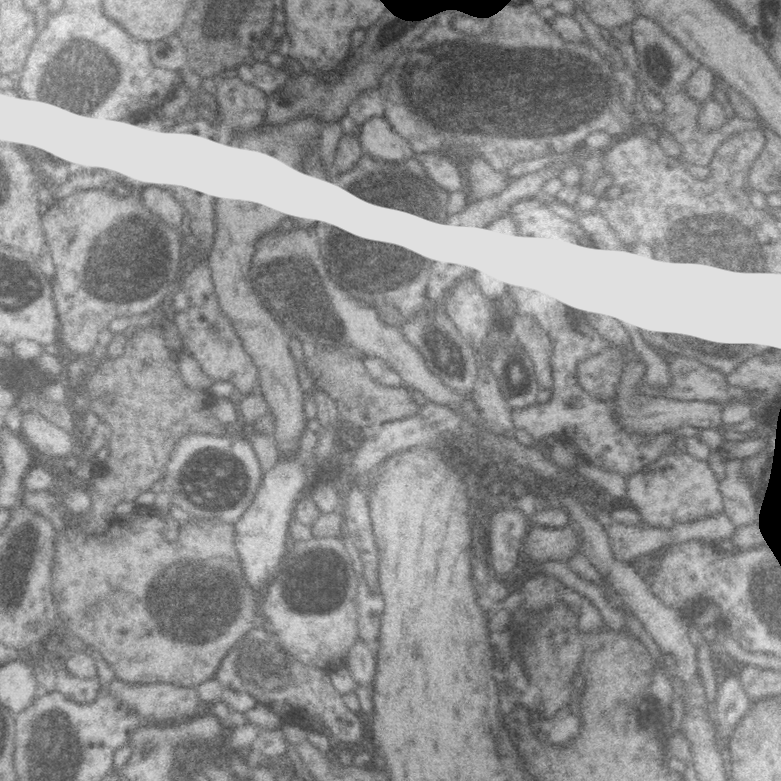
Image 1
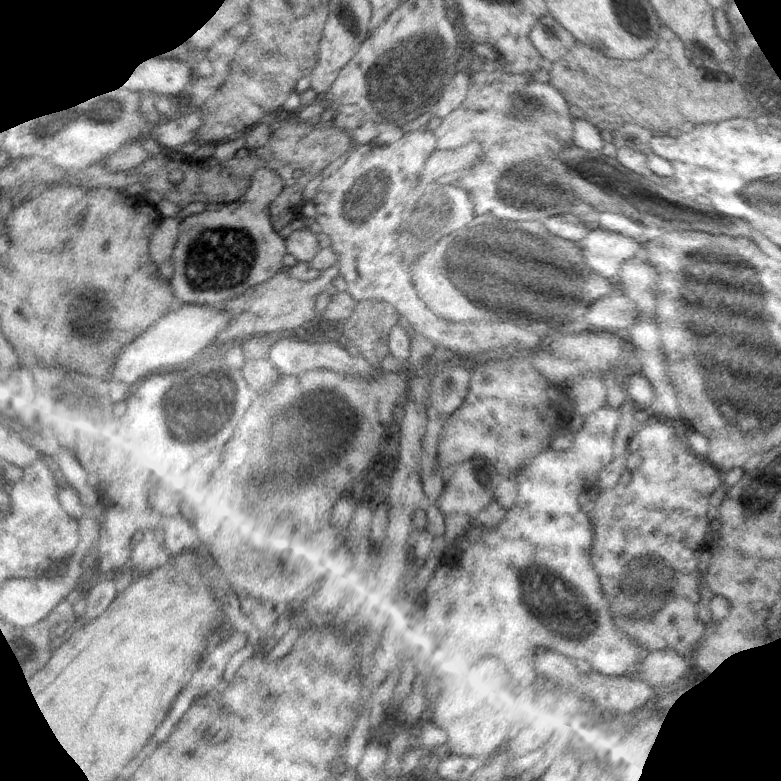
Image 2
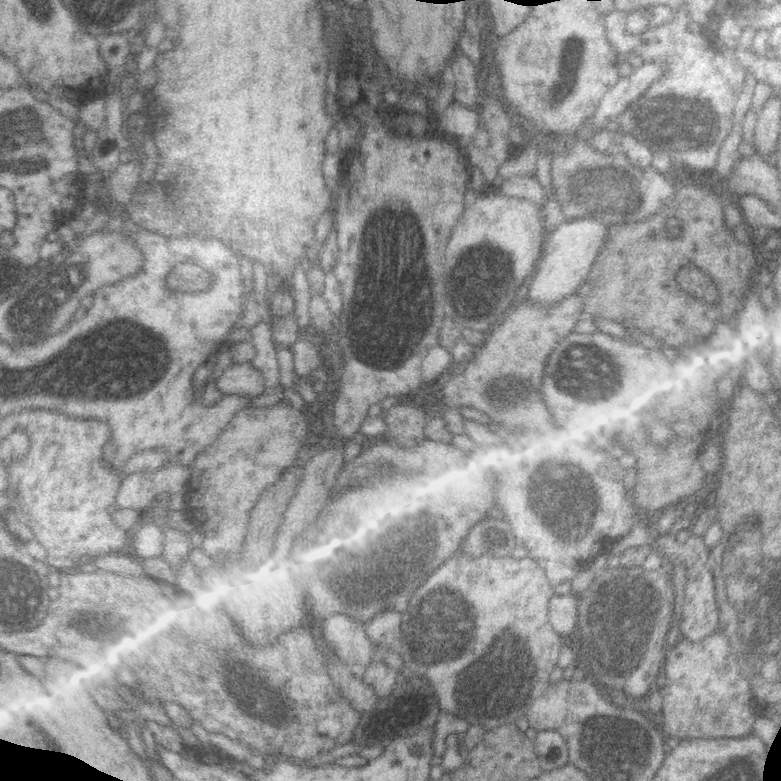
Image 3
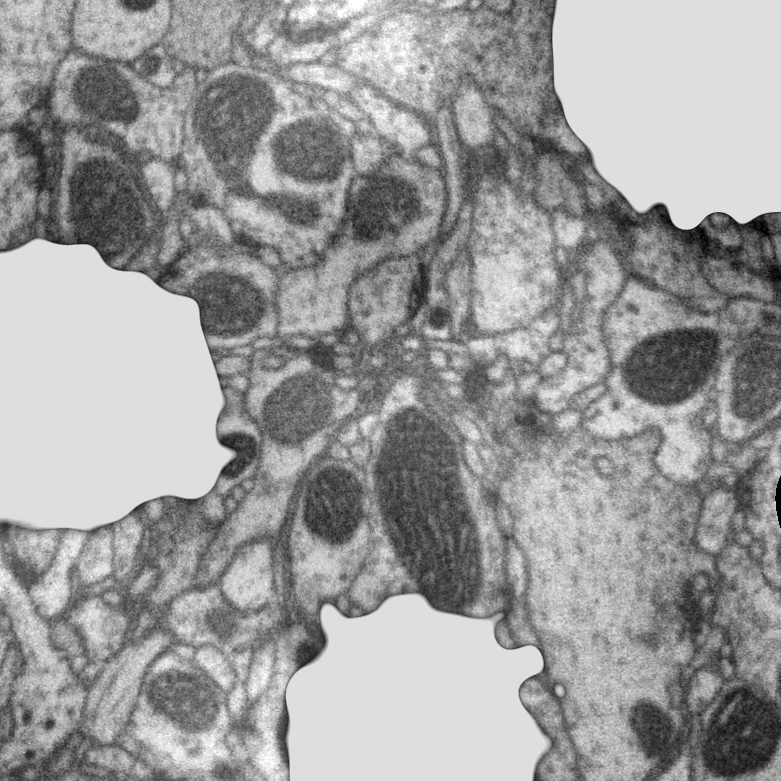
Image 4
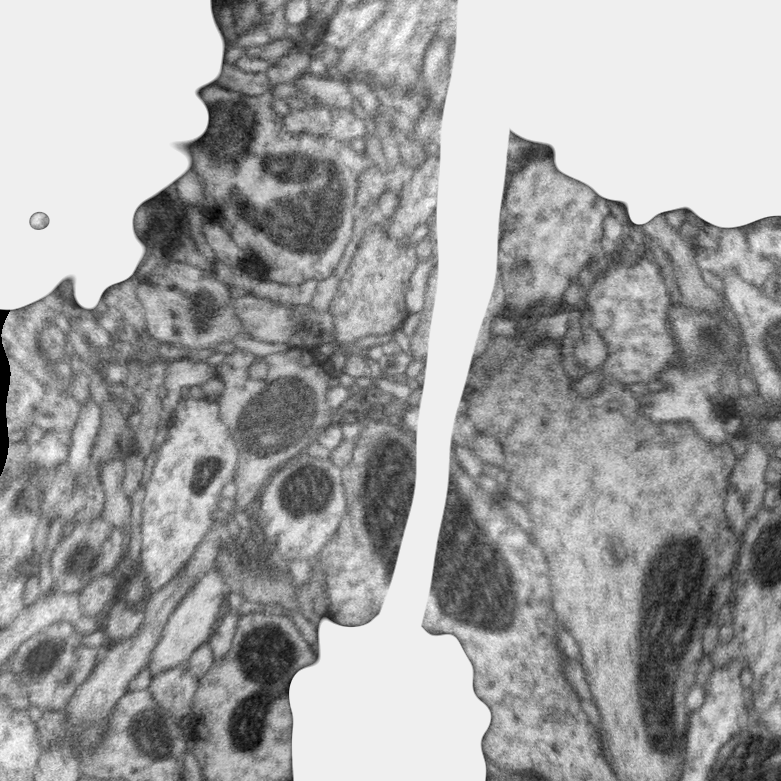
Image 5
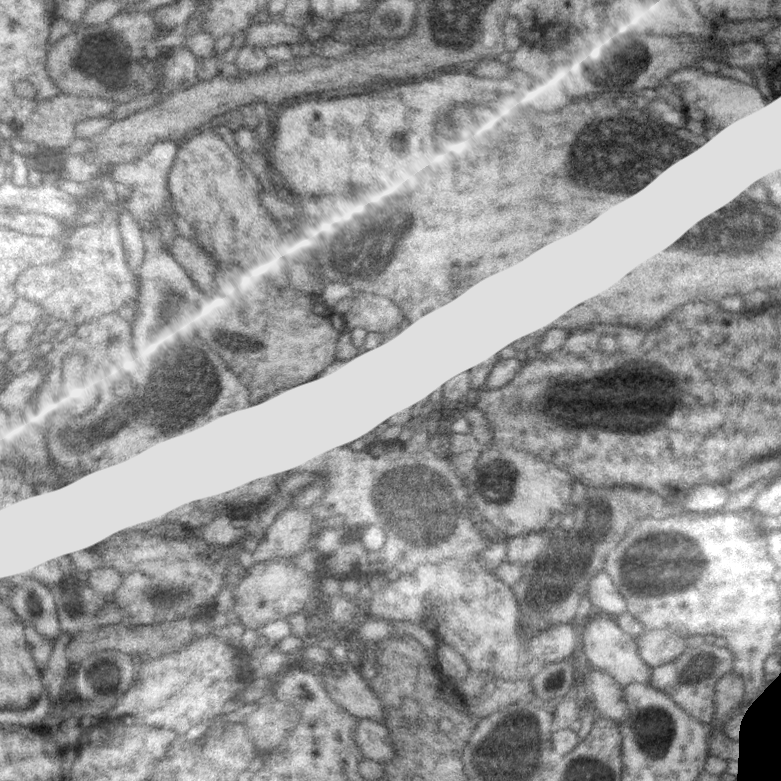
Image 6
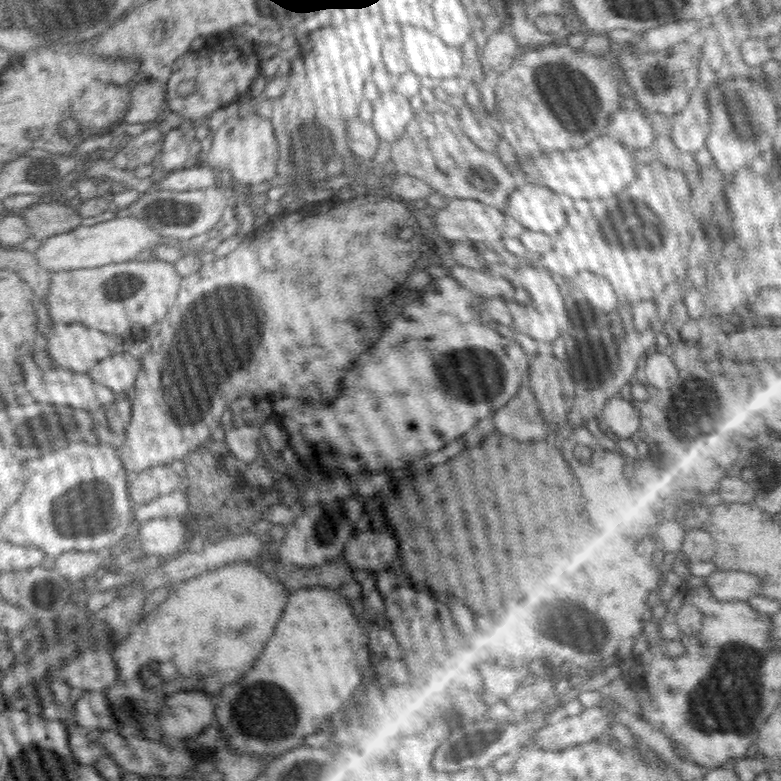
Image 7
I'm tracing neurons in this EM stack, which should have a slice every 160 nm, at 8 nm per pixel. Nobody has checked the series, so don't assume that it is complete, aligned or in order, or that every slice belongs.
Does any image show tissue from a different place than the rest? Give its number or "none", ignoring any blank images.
7

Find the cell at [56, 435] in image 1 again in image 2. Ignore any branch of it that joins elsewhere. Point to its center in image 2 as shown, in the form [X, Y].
[174, 134]

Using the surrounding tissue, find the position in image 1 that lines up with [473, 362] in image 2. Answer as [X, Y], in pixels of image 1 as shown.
[444, 323]

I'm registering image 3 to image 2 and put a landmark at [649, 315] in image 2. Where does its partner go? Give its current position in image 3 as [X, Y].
[275, 608]

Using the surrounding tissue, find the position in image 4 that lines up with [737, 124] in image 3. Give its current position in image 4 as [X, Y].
[120, 704]

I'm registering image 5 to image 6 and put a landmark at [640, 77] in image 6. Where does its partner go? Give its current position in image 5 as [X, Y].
[752, 589]

